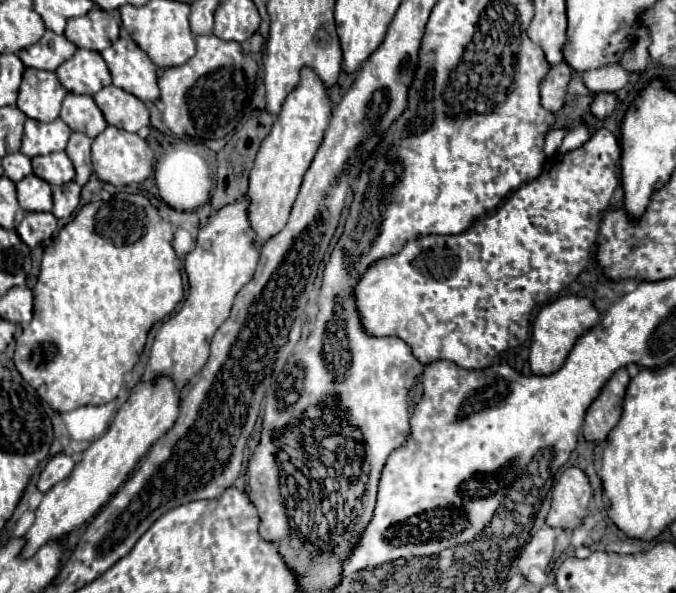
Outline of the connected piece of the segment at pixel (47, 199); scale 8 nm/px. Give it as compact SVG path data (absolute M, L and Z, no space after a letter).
M29 175L17 183L17 199L25 211L51 211L51 185L37 175Z

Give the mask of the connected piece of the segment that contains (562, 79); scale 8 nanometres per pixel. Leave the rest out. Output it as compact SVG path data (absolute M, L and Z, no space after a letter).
M565 63L551 65L545 79L541 81L541 105L555 113L563 107L567 85L571 81L571 69Z

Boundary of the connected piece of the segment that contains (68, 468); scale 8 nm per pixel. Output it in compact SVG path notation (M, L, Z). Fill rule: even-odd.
M57 453L53 459L49 459L49 463L45 465L45 469L41 471L41 477L37 481L37 489L41 493L49 491L57 481L65 479L73 471L73 467L75 467L73 457L69 457L65 453Z

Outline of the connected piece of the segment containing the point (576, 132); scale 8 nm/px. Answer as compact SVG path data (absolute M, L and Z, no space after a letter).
M579 125L577 129L571 129L569 135L563 139L561 147L559 147L559 153L569 153L577 147L581 147L581 143L585 143L589 139L589 131L587 131L587 125Z

